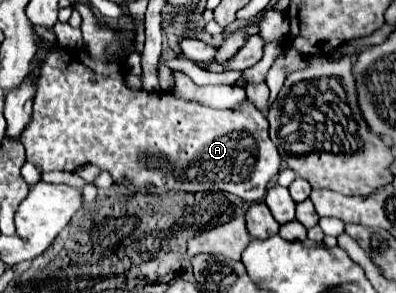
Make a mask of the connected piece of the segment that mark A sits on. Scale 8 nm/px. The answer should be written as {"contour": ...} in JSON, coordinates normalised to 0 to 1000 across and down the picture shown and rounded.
{"contour":[[[301,106],[301,126],[270,160],[270,181],[265,195],[255,201],[240,201],[215,160],[205,167],[174,167],[174,160],[139,160],[134,174],[124,174],[109,201],[98,195],[83,195],[83,208],[109,208],[104,229],[98,229],[98,263],[88,270],[88,331],[83,331],[83,399],[78,399],[78,420],[63,433],[58,461],[53,461],[53,481],[58,481],[58,502],[63,502],[63,529],[68,529],[68,549],[83,556],[88,570],[98,570],[104,584],[189,584],[199,577],[205,563],[240,563],[250,570],[255,584],[270,584],[280,590],[285,618],[301,625],[301,611],[321,611],[321,638],[311,645],[311,679],[326,686],[336,666],[366,652],[371,631],[386,631],[396,645],[417,645],[417,652],[573,652],[573,659],[588,659],[629,693],[644,693],[644,686],[659,686],[674,659],[674,625],[705,590],[705,563],[710,563],[710,536],[705,536],[705,515],[699,502],[689,495],[689,481],[679,474],[679,420],[669,406],[669,392],[624,338],[624,352],[614,352],[614,365],[588,365],[588,372],[538,372],[538,365],[523,365],[523,358],[508,358],[508,352],[482,352],[472,338],[442,338],[442,324],[432,324],[427,311],[366,311],[366,304],[331,304],[321,283],[316,283],[316,229],[311,215],[301,215],[295,201],[295,181],[306,167],[321,167],[311,160],[311,140],[326,140],[336,147],[341,133],[341,113],[336,106]]]}

